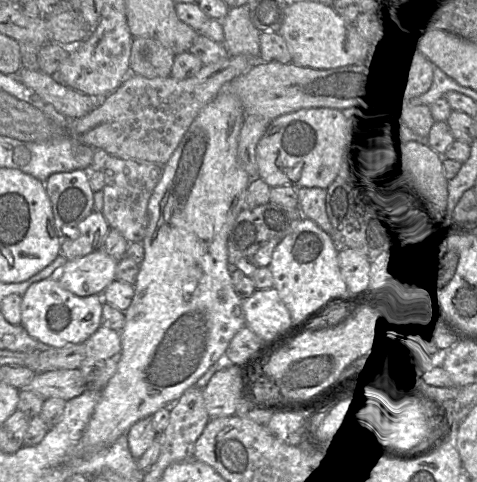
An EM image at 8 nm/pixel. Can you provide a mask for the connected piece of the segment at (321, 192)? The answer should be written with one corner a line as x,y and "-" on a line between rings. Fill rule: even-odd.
296,188
299,208
304,217
315,222
321,229
332,236
333,226
326,211
327,190
324,188

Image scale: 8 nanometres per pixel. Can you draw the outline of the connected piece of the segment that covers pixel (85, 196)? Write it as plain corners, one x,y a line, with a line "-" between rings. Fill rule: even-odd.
88,171
54,173
44,184
59,237
75,238
77,225
94,211
94,191

